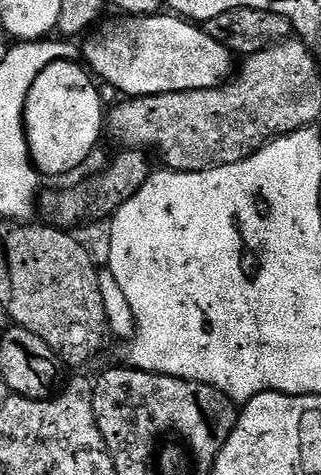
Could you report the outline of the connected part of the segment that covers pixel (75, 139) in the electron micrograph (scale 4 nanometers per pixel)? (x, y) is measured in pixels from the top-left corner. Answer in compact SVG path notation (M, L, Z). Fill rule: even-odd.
M59 58L47 70L35 78L25 99L25 137L29 143L29 156L38 173L61 176L73 172L93 152L97 139L103 136L103 112L101 116L101 96L97 93L94 77L80 63L72 64L69 58Z

